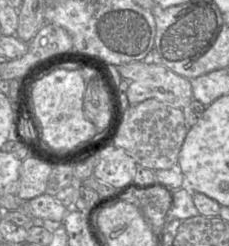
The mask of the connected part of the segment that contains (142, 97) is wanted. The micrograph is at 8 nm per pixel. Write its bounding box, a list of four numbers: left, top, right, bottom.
[127,64,194,109]

